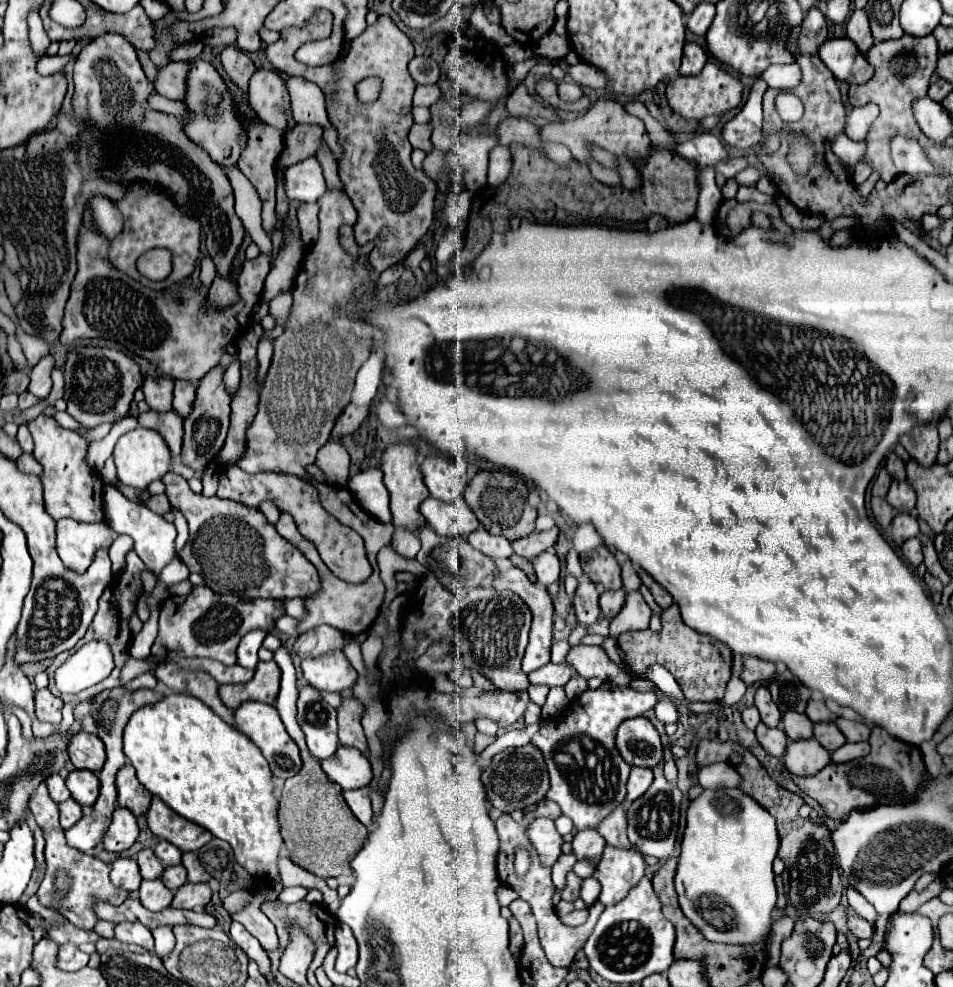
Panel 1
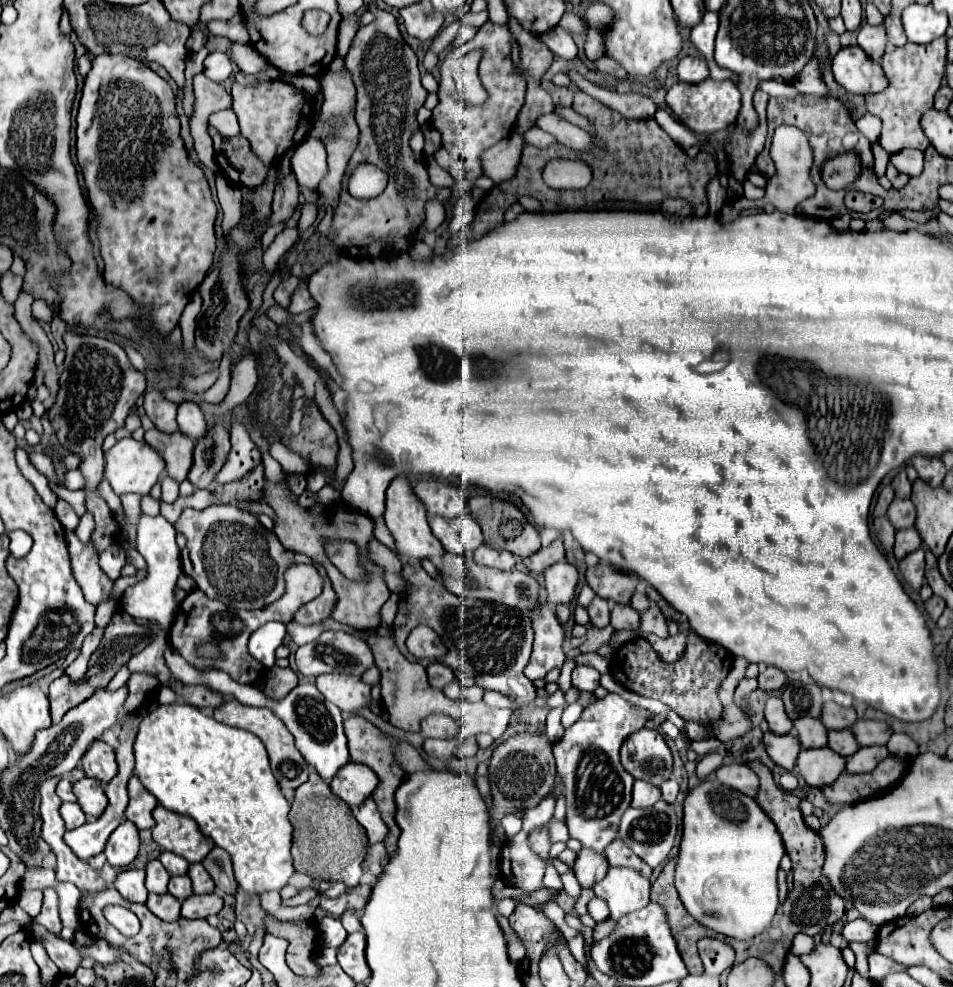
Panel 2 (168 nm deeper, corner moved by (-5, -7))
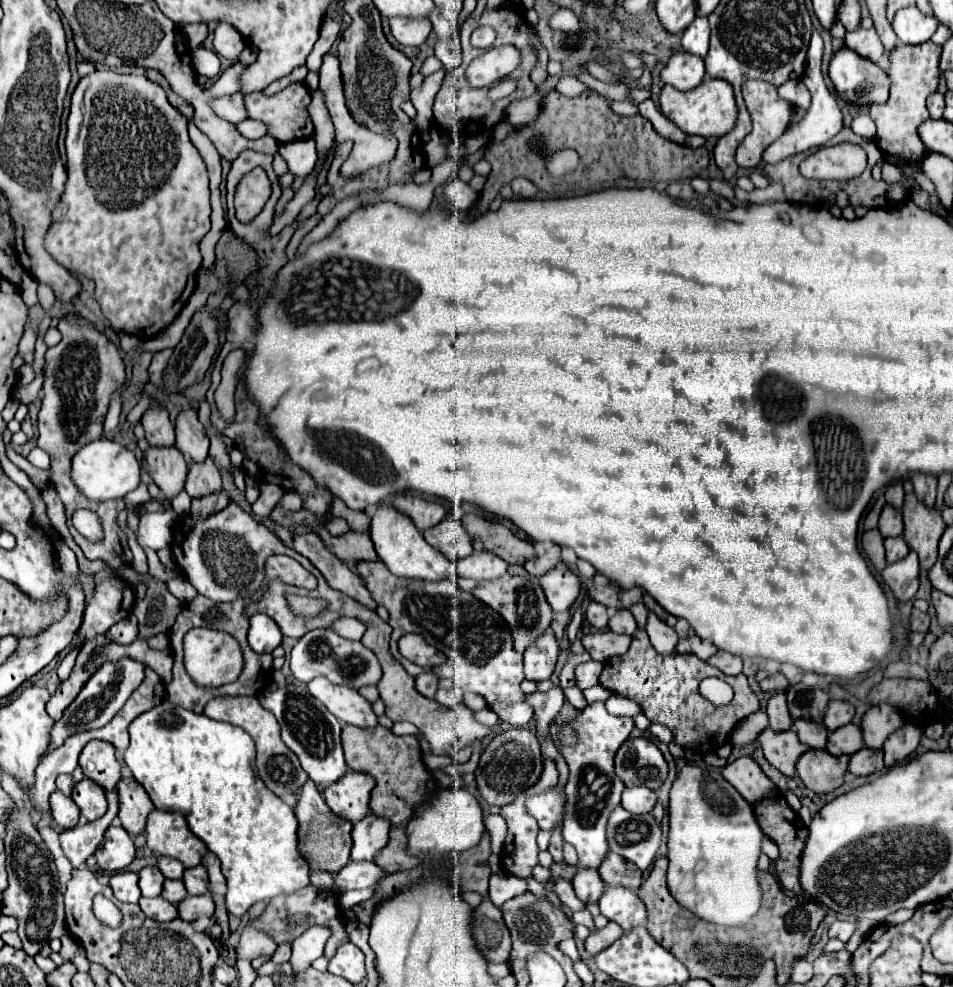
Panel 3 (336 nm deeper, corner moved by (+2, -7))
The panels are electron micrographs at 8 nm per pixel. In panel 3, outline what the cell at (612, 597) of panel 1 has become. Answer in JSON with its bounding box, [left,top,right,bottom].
[608,609,636,635]

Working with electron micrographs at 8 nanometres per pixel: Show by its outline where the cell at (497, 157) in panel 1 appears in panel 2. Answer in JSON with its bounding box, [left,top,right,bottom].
[483,133,523,183]

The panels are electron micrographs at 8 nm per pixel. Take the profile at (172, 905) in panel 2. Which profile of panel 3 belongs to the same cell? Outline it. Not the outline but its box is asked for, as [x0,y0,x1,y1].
[140,897,178,921]

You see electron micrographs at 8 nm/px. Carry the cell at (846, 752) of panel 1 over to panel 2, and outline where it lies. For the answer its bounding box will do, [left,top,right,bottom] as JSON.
[847,747,889,773]

